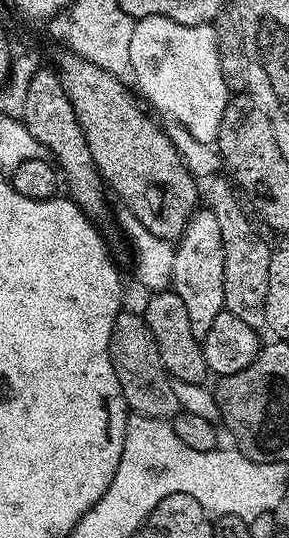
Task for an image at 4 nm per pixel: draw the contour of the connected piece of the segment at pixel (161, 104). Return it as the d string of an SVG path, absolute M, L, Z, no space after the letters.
M163 16L136 19L131 32L129 69L131 78L137 81L139 94L141 89L140 97L154 111L162 110L167 117L174 118L172 121L191 132L195 140L216 143L231 91L223 80L217 51L217 31L212 25L179 24Z

